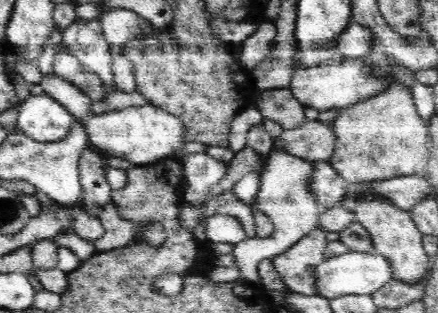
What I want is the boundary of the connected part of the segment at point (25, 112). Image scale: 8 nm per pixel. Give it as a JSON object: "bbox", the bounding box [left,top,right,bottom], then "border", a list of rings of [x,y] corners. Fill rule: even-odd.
{"bbox":[16,94,74,142],"border":[[[30,94],[20,104],[16,130],[39,142],[53,142],[69,133],[74,120],[74,115],[48,94]]]}

